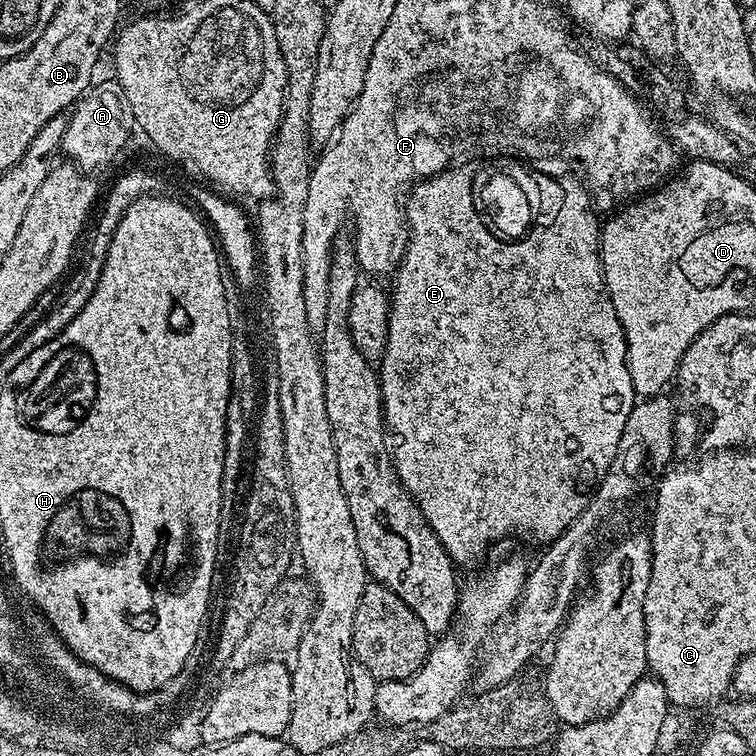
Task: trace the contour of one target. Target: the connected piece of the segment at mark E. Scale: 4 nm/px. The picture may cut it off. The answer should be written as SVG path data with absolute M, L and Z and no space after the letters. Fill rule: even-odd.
M456 167L413 184L406 197L406 243L404 255L394 269L396 281L390 287L388 337L384 356L378 362L378 375L387 431L400 439L394 444L396 477L412 495L418 510L422 510L434 534L438 534L438 542L442 542L452 563L463 566L478 563L491 544L508 535L539 546L547 546L558 539L586 509L597 484L614 462L627 418L638 397L630 382L624 331L604 289L604 271L600 268L602 224L596 221L597 213L590 203L589 193L563 188L548 176L528 176L524 188L519 188L515 178L508 176L488 184L496 204L480 204L483 190L476 188L466 169Z

